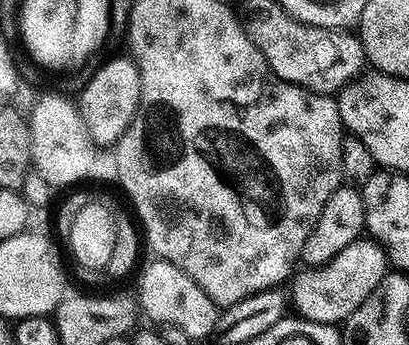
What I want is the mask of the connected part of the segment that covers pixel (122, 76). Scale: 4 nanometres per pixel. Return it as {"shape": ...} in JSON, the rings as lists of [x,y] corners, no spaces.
{"shape":[[[125,58],[126,59],[108,60],[107,63],[87,81],[86,88],[82,91],[82,96],[76,99],[76,106],[82,115],[86,132],[90,135],[90,141],[99,148],[106,146],[109,148],[111,145],[117,144],[118,138],[126,132],[138,108],[138,102],[140,101],[140,73],[138,72],[138,67],[134,64],[133,58]]]}

